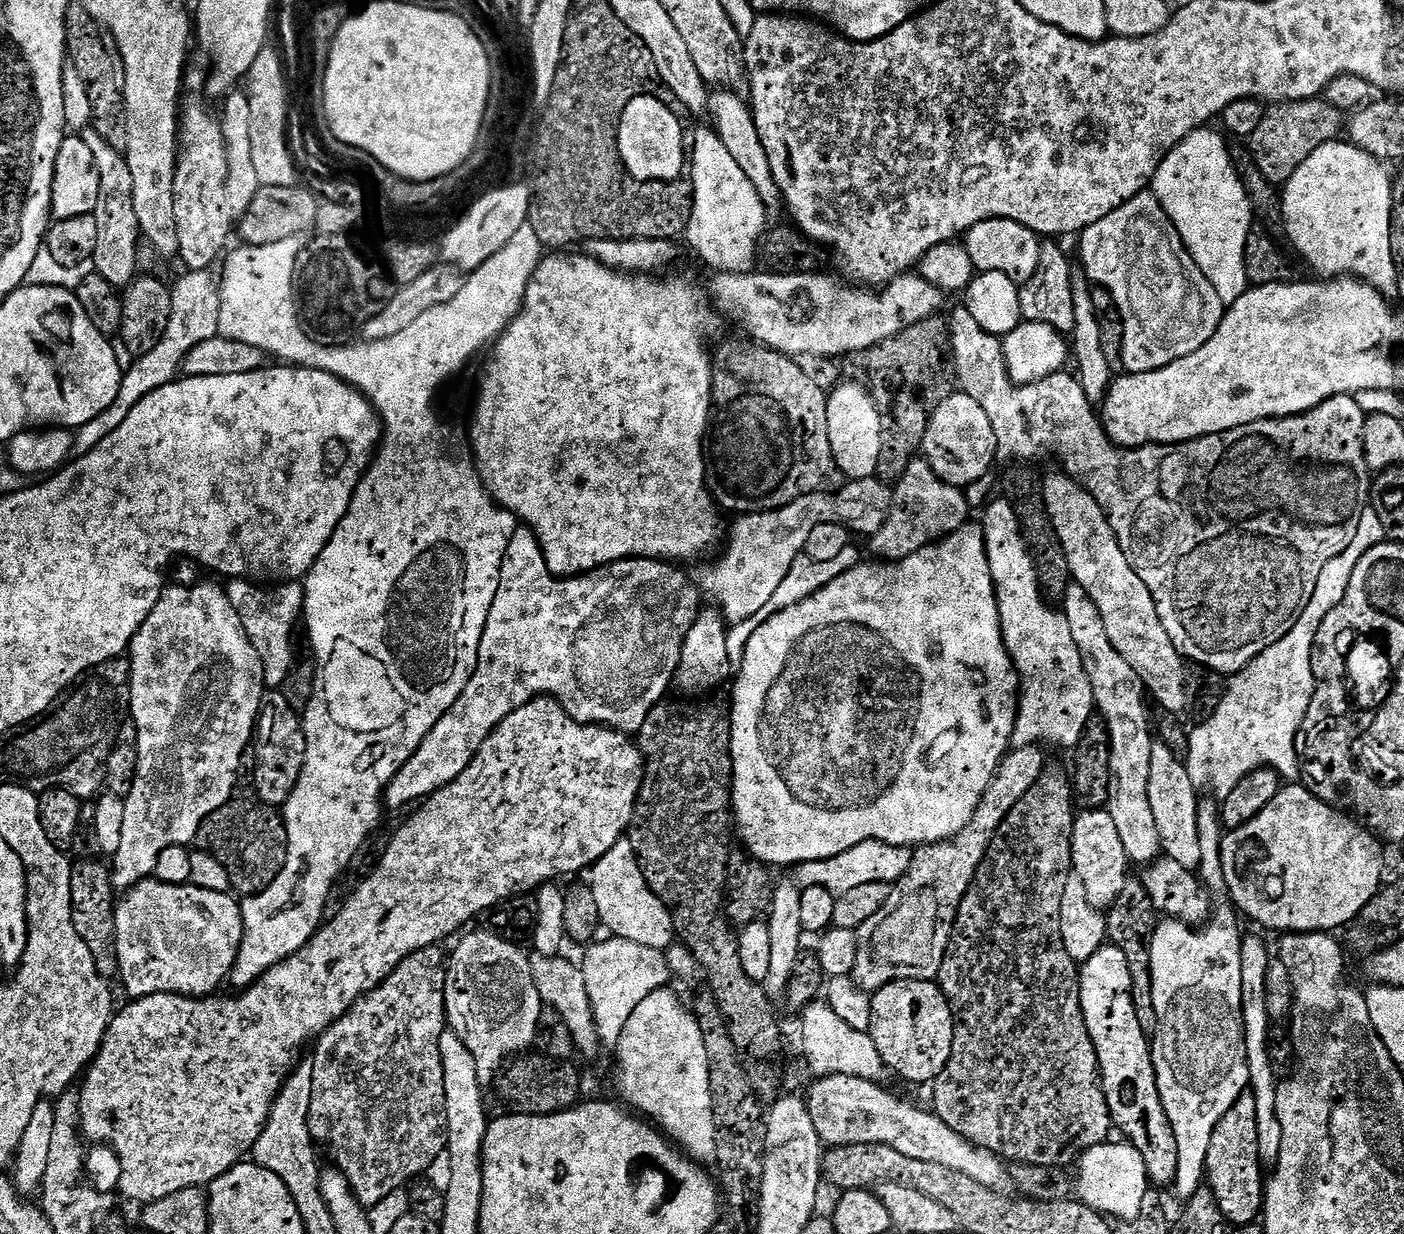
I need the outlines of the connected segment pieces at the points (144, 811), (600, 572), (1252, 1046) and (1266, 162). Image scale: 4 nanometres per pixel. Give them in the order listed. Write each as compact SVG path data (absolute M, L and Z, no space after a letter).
M207 582L165 587L154 610L134 634L130 663L130 720L136 725L138 766L130 794L124 800L121 849L110 860L112 887L116 890L127 890L139 880L149 879L156 871L158 854L166 846L191 845L205 818L232 799L237 791L236 771L244 751L249 751L253 743L260 699L266 691L260 655L248 641L238 610L234 610L221 585L219 588Z
M527 526L517 527L515 534L510 538L510 546L504 555L498 594L494 598L494 606L490 608L488 622L484 627L484 638L480 643L480 658L476 663L474 674L470 678L466 690L458 698L458 702L454 702L454 706L450 710L446 710L446 714L442 714L442 718L434 726L434 730L430 734L426 734L426 738L418 746L418 750L400 767L398 775L389 782L386 789L387 807L389 804L392 808L400 808L403 804L410 803L411 800L416 800L415 802L423 801L433 792L445 788L450 782L454 782L454 778L458 778L458 774L462 774L462 770L466 770L466 766L470 766L470 762L476 757L476 751L484 745L488 735L514 710L526 706L538 696L552 697L553 700L562 705L566 714L570 714L570 718L574 718L580 724L599 724L605 728L614 728L617 732L625 734L639 733L640 727L646 722L650 709L669 695L682 658L682 646L686 642L686 634L692 629L692 623L698 615L696 596L692 593L692 580L680 568L683 567L672 562L637 558L634 560L619 560L613 564L596 568L593 572L586 572L582 576L564 579L553 576L552 571L546 566L544 553L540 551L540 541L537 540L535 532Z
M1245 935L1240 941L1242 950L1242 1022L1246 1034L1246 1058L1248 1059L1248 1083L1256 1103L1258 1122L1258 1150L1260 1163L1264 1166L1275 1165L1282 1148L1282 1122L1276 1113L1276 1089L1278 1075L1272 1069L1272 1056L1268 1053L1268 1027L1270 1021L1266 1010L1266 970L1270 953L1260 936Z
M1322 98L1314 100L1289 100L1286 104L1272 104L1265 111L1258 130L1247 137L1246 144L1252 151L1251 163L1275 186L1283 186L1289 178L1318 150L1318 146L1331 144L1337 139L1340 128L1336 125L1338 114Z

